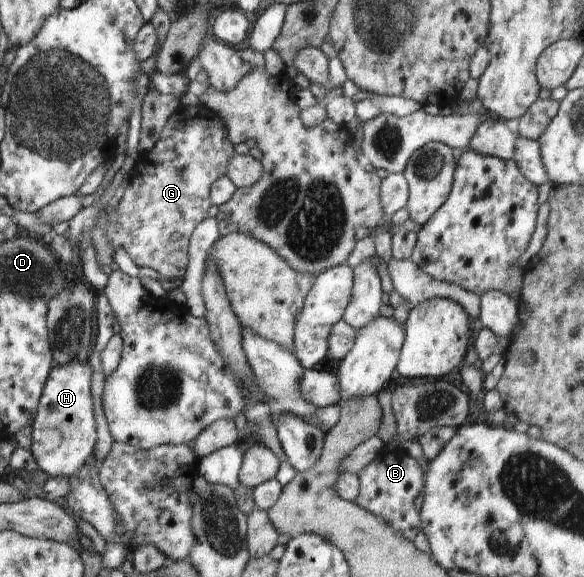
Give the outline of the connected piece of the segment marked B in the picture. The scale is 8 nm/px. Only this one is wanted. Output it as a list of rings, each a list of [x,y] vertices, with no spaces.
[[[385,445],[378,452],[377,458],[357,474],[360,487],[354,503],[381,517],[395,532],[412,541],[422,529],[421,517],[415,508],[415,498],[424,489],[423,471],[404,449],[391,450]]]

